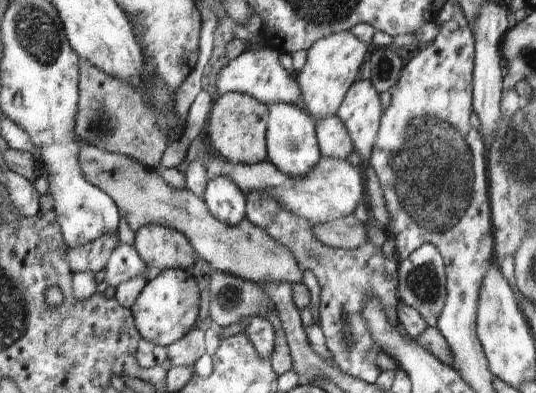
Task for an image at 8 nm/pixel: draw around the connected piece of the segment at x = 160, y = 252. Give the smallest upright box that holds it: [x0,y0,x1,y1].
[133,225,198,280]

